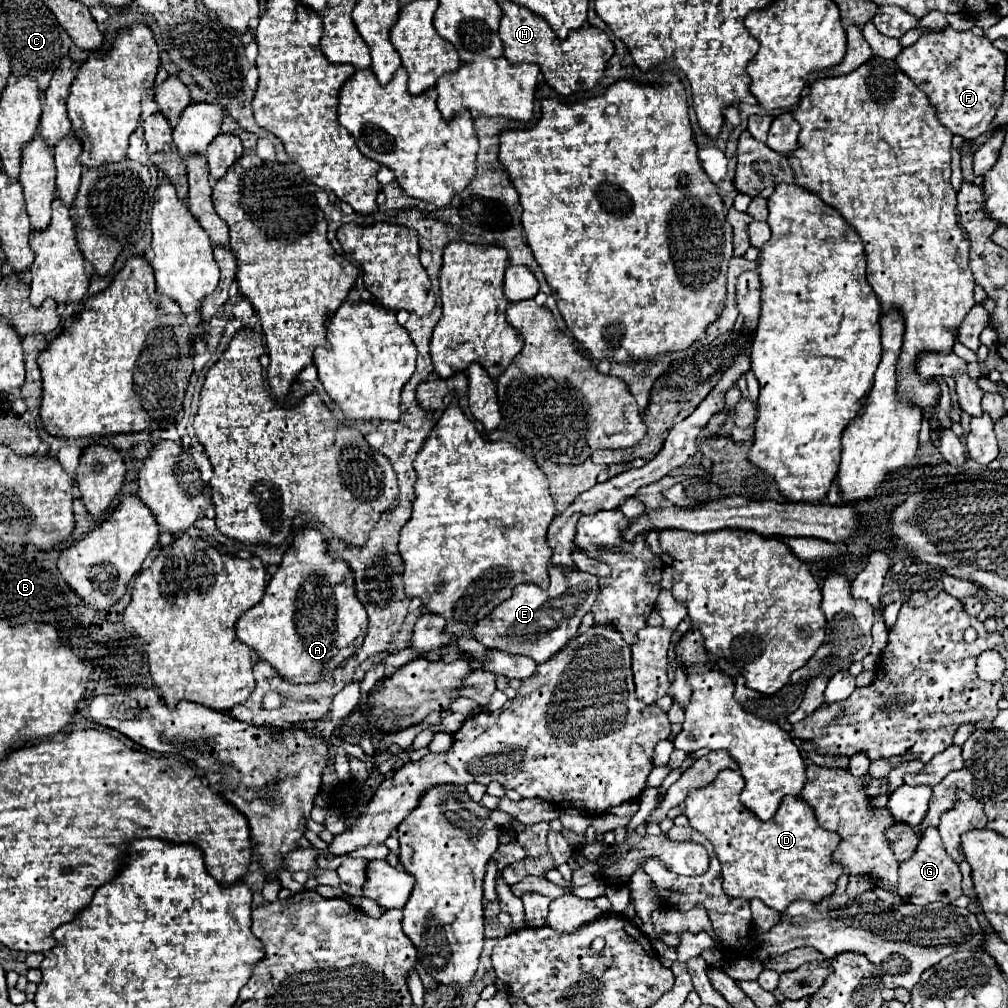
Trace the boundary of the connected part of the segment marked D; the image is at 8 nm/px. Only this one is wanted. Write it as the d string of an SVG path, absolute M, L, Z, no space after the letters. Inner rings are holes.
M722 770L716 780L704 788L692 788L688 792L686 802L686 818L694 830L704 834L712 846L714 852L722 864L722 888L730 898L760 898L766 906L774 908L776 912L784 912L788 904L796 900L808 900L812 904L818 904L824 900L824 896L830 896L836 890L836 880L842 874L840 866L834 864L832 854L836 846L840 844L840 836L832 834L830 830L824 830L818 826L812 808L806 806L806 802L800 796L788 796L782 800L776 816L770 822L762 822L752 814L742 802L738 800L740 792L744 788L744 778L738 770Z

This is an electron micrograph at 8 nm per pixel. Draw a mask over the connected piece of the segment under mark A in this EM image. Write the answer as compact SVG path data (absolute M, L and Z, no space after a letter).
M306 528L304 534L298 536L286 550L262 602L244 612L236 622L236 636L250 650L254 650L258 660L268 662L282 680L290 684L310 684L330 676L344 660L356 654L364 642L366 626L368 616L354 594L354 576L348 570L348 564L342 560L332 560L326 554L324 536L314 528Z

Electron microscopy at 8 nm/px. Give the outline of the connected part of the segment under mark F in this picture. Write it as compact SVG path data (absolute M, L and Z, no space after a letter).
M946 26L940 32L922 34L916 44L896 56L896 64L928 96L940 124L952 134L974 140L994 122L1004 96L1006 54L996 50L988 38Z

